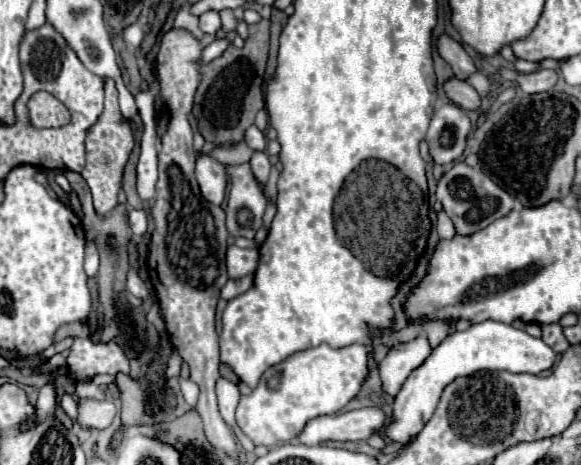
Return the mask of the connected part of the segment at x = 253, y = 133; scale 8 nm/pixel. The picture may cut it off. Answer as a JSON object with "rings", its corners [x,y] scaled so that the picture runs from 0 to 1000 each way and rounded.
{"rings":[[[430,271],[430,275],[423,280],[420,305],[423,305],[434,323],[458,323],[458,297],[454,297],[454,288],[451,288],[441,271]]]}

